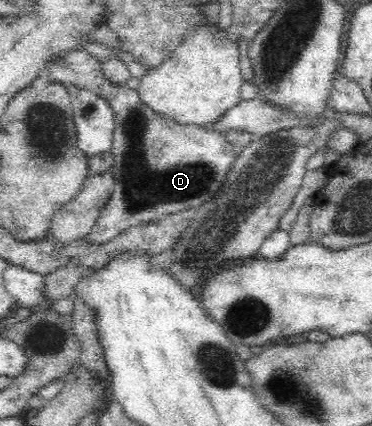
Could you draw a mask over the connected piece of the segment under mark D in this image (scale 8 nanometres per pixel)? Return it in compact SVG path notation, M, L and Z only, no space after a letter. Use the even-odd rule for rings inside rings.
M85 48L75 50L65 57L59 57L48 69L51 81L66 86L89 89L109 102L114 114L112 153L114 158L115 191L100 212L99 218L86 239L95 245L105 245L113 241L127 229L143 226L153 221L165 219L169 215L191 210L204 204L220 188L229 166L239 157L233 145L221 132L207 130L195 125L180 125L177 121L156 113L140 99L138 91L120 83L116 85L102 73L102 63Z

